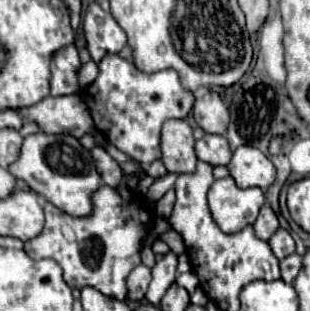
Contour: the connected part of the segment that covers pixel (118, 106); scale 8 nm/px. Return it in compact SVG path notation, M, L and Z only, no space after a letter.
M107 54L99 62L99 76L83 90L81 96L91 112L95 128L111 144L145 168L161 156L159 138L163 122L169 118L185 118L195 100L191 92L181 88L177 72L161 70L155 74L145 74L119 54Z

